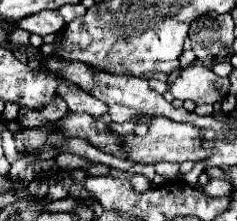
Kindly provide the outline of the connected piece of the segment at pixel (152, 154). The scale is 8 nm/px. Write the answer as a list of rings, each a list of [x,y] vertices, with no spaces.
[[[159,116],[157,120],[153,120],[153,126],[149,128],[149,132],[145,136],[125,136],[125,150],[129,152],[129,160],[131,162],[141,162],[141,164],[157,164],[157,162],[185,162],[185,160],[191,160],[191,162],[199,162],[199,160],[205,160],[211,156],[209,150],[201,148],[201,138],[199,138],[199,132],[201,128],[193,126],[193,124],[187,124],[187,122],[175,122],[171,118],[165,118],[165,116]]]

